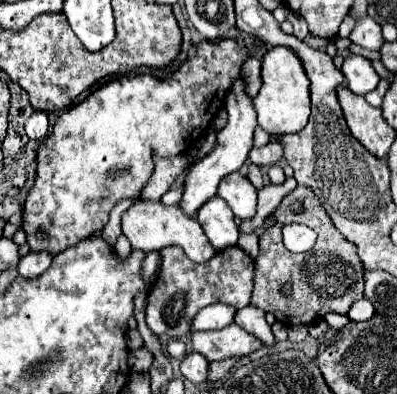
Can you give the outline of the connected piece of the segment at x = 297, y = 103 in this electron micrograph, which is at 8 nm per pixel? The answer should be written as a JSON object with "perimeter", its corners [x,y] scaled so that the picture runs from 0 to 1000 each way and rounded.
{"perimeter":[[[683,119],[657,165],[657,226],[652,241],[637,251],[637,277],[647,287],[647,312],[683,343],[728,343],[748,338],[773,317],[778,302],[778,201],[758,175],[758,155],[738,140],[733,124],[718,119]]]}

